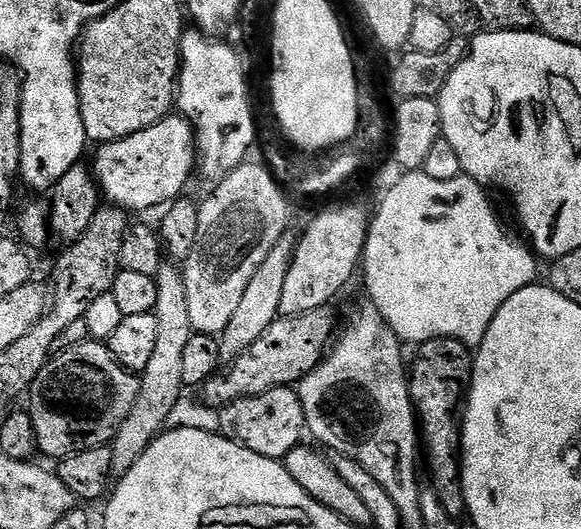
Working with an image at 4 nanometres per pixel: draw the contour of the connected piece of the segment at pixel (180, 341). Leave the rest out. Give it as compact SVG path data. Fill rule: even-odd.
M162 265L159 285L161 298L155 311L159 320L155 352L147 368L140 371L141 387L139 396L135 396L135 408L127 412L127 420L119 424L119 432L115 432L112 442L108 445L113 478L117 480L131 472L135 460L139 460L139 456L143 456L143 452L147 452L149 445L166 429L167 416L171 416L171 408L175 408L186 389L183 384L183 355L187 353L187 343L191 341L195 331L191 324L191 311L187 308L185 275L176 265Z

